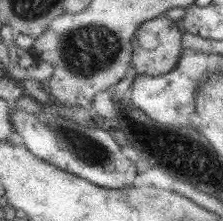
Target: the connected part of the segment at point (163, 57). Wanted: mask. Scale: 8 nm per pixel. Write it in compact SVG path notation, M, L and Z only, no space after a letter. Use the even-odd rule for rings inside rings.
M159 16L140 25L132 43L132 61L138 74L159 76L168 73L183 51L179 22Z

